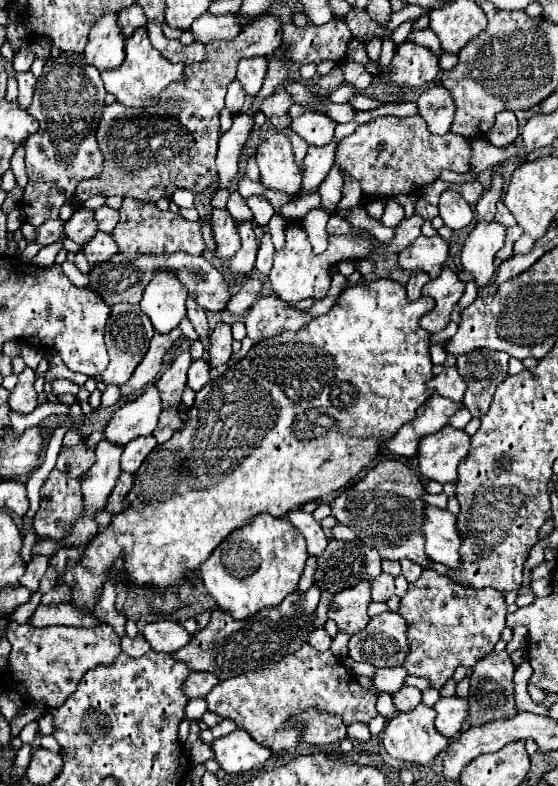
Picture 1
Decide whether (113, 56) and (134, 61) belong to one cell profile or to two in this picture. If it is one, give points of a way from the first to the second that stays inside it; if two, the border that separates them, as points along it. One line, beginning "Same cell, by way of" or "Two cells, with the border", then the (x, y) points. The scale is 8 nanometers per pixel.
Two cells, with the border (102, 73), (107, 70), (116, 70), (124, 62), (126, 39)

